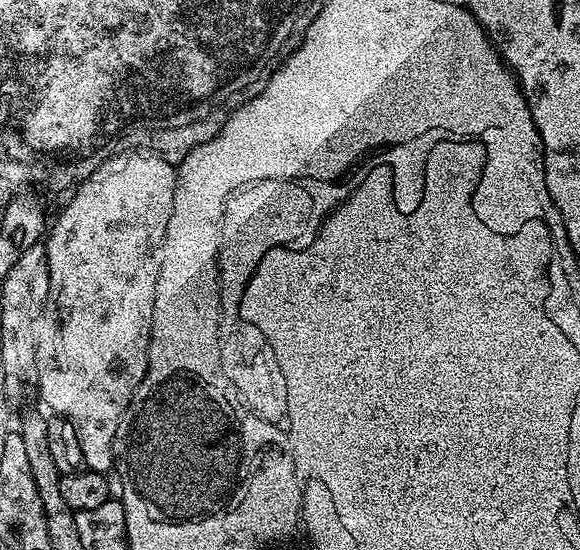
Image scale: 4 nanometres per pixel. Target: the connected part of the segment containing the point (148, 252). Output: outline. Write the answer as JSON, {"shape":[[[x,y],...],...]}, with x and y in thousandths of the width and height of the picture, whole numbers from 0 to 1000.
{"shape":[[[228,276],[222,284],[198,284],[188,282],[178,298],[164,300],[162,313],[155,315],[152,327],[145,327],[138,335],[138,344],[124,356],[124,371],[117,371],[110,378],[110,387],[97,400],[97,416],[84,420],[79,429],[79,456],[83,462],[83,496],[86,498],[86,527],[83,540],[76,551],[76,567],[69,573],[69,595],[62,600],[62,613],[66,615],[66,680],[62,682],[60,704],[69,705],[69,720],[76,725],[76,735],[83,742],[91,742],[88,747],[98,756],[109,756],[128,775],[128,782],[134,782],[134,805],[141,811],[141,833],[145,835],[145,851],[153,858],[174,858],[178,862],[191,860],[197,845],[202,842],[200,827],[193,816],[197,796],[207,789],[207,762],[217,745],[217,738],[224,731],[224,724],[234,716],[238,702],[245,695],[245,687],[255,671],[255,638],[259,636],[259,615],[262,613],[262,573],[266,571],[266,520],[272,520],[272,491],[276,489],[276,471],[279,469],[279,420],[290,402],[290,373],[300,367],[300,345],[303,344],[303,305],[298,300],[290,300],[288,291],[279,284],[247,284],[241,276]]]}

